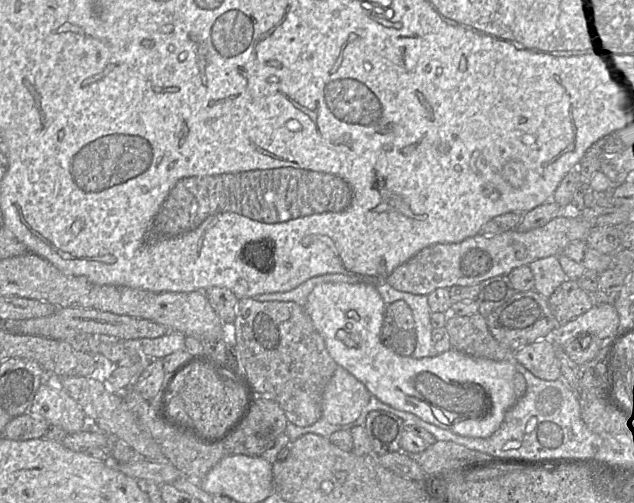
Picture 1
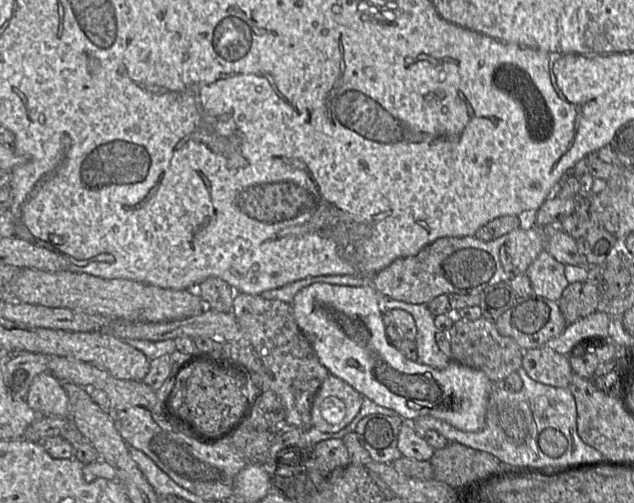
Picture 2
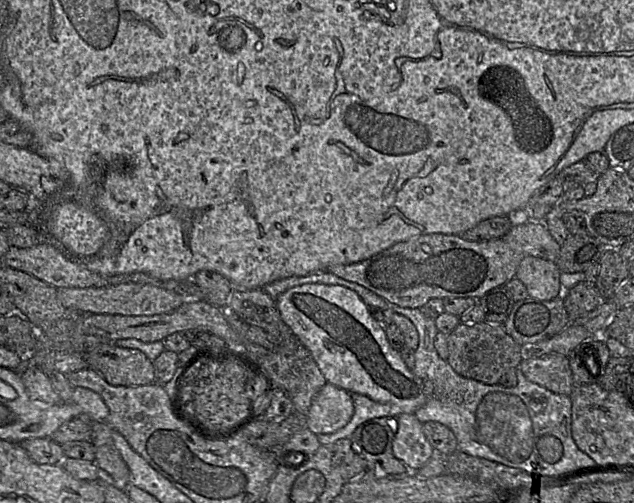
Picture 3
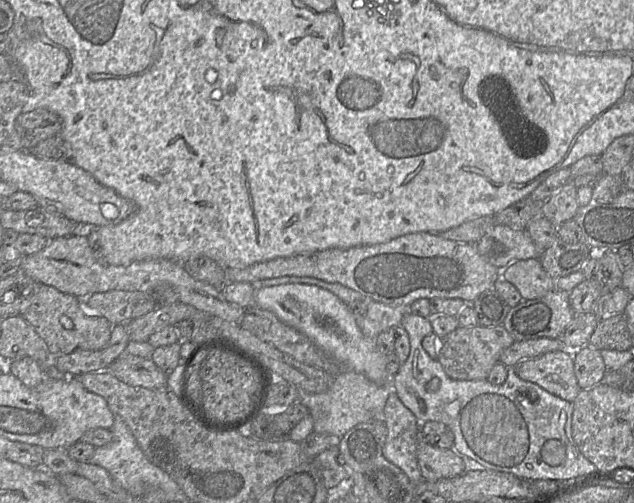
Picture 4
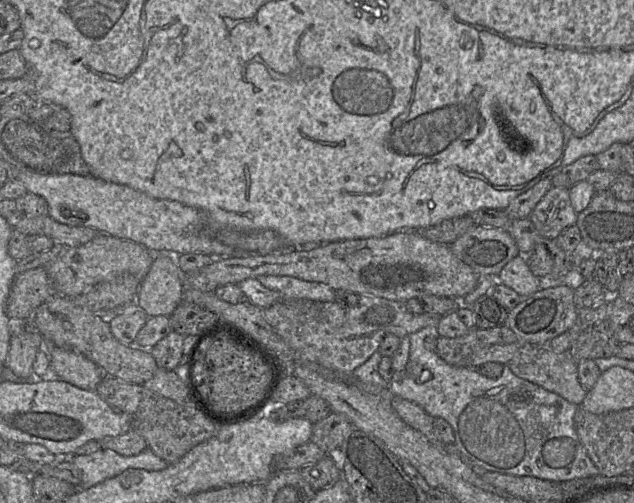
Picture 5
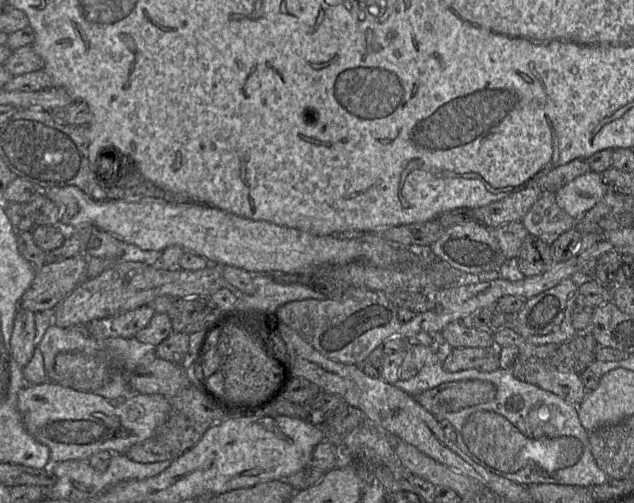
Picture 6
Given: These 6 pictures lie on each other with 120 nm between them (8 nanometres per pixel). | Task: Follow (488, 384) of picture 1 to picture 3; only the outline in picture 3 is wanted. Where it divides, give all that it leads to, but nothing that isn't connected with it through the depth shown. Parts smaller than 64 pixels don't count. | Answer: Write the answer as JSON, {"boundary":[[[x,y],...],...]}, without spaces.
{"boundary":[[[307,283],[288,289],[275,299],[283,322],[307,348],[323,374],[326,383],[349,393],[367,396],[379,403],[391,404],[399,413],[414,414],[434,395],[434,386],[413,374],[403,361],[400,351],[393,349],[382,324],[369,312],[369,307],[359,295],[340,285]]]}

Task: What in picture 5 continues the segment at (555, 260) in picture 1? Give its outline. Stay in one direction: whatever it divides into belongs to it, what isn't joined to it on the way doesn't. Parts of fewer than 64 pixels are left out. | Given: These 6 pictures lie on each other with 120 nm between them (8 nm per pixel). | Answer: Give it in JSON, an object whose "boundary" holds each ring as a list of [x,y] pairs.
{"boundary":[[[526,256],[512,258],[498,274],[500,283],[514,290],[522,298],[532,296],[541,289],[541,280],[531,272]]]}

